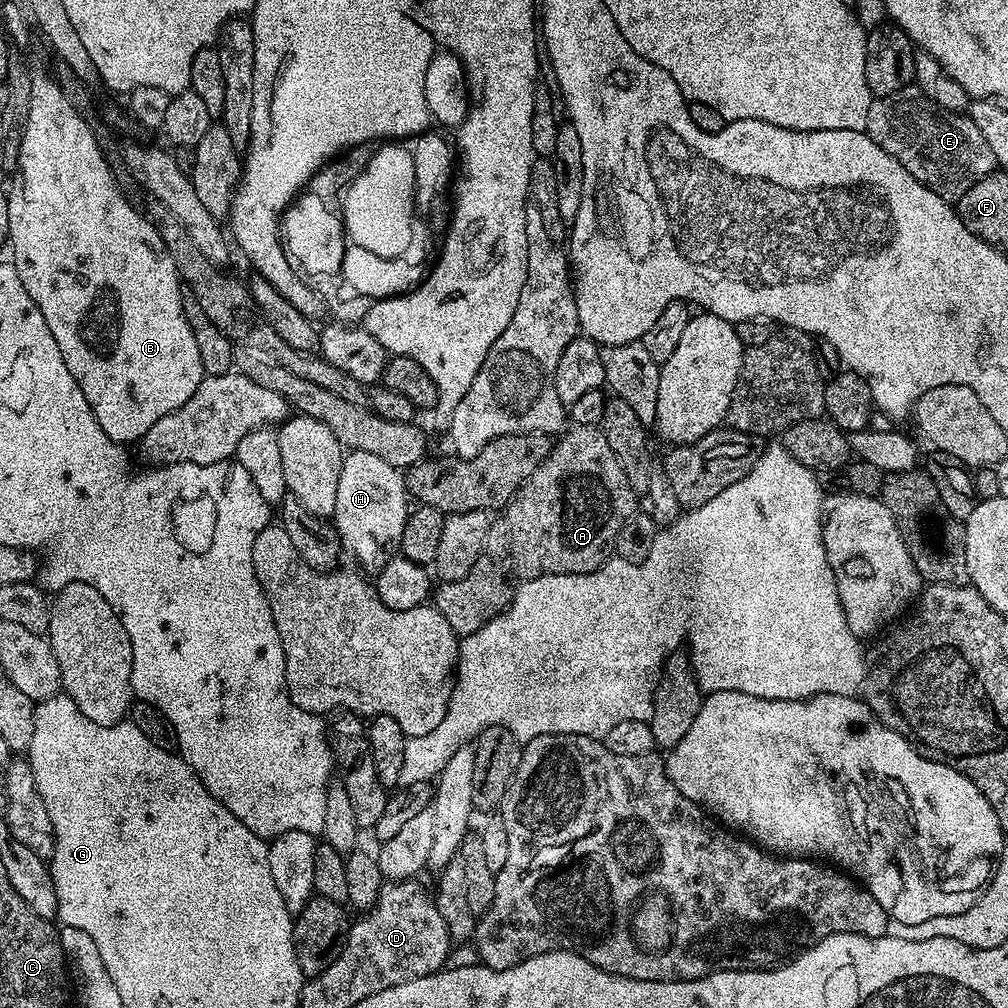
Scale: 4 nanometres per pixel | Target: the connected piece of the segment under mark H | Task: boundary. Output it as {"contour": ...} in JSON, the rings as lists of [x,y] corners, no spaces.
{"contour":[[[350,450],[345,453],[338,478],[337,501],[332,523],[339,534],[341,549],[347,555],[349,553],[361,565],[358,566],[363,571],[368,570],[370,574],[379,571],[397,553],[409,511],[406,480],[399,469],[366,451]]]}

